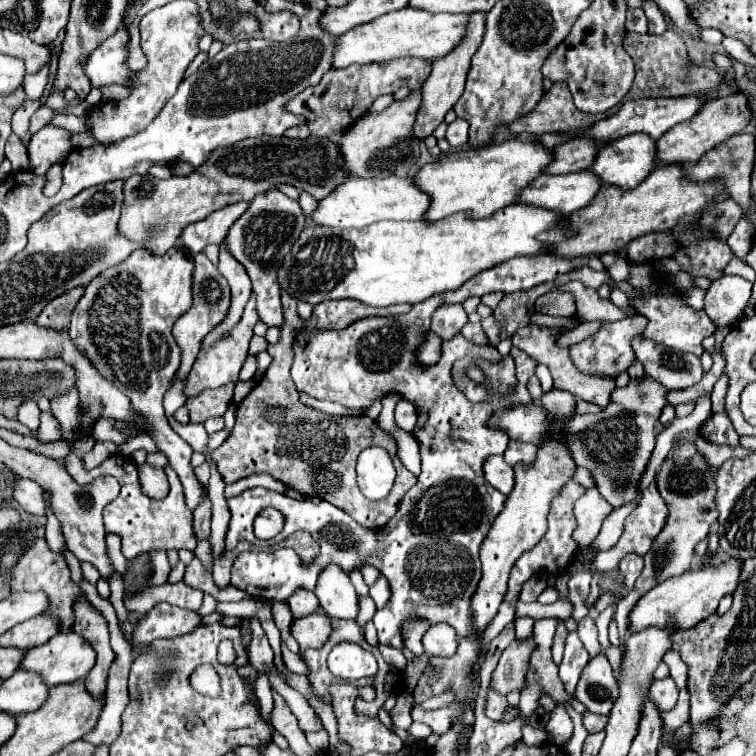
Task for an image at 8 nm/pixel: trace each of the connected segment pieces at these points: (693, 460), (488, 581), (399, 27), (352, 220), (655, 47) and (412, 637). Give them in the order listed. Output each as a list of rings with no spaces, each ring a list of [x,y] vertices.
[[[683,441],[681,449],[667,455],[661,469],[657,471],[657,487],[659,487],[659,493],[663,495],[663,499],[665,499],[665,503],[669,507],[669,517],[667,517],[667,523],[665,523],[663,531],[653,541],[651,551],[647,551],[647,555],[645,555],[645,567],[643,567],[639,579],[635,581],[635,587],[617,603],[615,621],[619,625],[621,651],[623,651],[623,641],[625,641],[627,633],[629,633],[627,631],[627,615],[631,613],[631,607],[635,607],[635,603],[649,589],[653,589],[661,579],[681,575],[683,571],[687,571],[689,565],[691,565],[691,559],[693,559],[695,545],[701,539],[707,537],[709,529],[717,521],[717,509],[713,505],[713,493],[715,493],[713,471],[703,461],[703,457],[697,453],[695,445]]]
[[[551,439],[551,443],[543,443],[537,451],[537,459],[531,465],[517,463],[515,467],[515,487],[511,495],[505,501],[503,511],[493,521],[491,531],[487,533],[485,541],[481,543],[481,563],[483,563],[483,577],[479,581],[479,587],[471,599],[471,611],[473,621],[479,631],[483,631],[489,621],[495,617],[503,595],[507,591],[507,579],[509,571],[515,565],[515,561],[533,545],[539,543],[539,539],[547,531],[547,513],[551,509],[551,501],[559,495],[559,491],[573,479],[577,467],[571,459],[571,453],[567,451],[567,443],[563,439]]]
[[[403,7],[399,11],[391,11],[381,15],[379,19],[359,25],[353,31],[347,31],[335,37],[335,55],[333,67],[343,69],[353,63],[381,63],[399,57],[419,57],[419,59],[439,59],[453,51],[465,35],[469,23],[469,13],[451,15],[451,13],[429,13],[429,11],[415,11],[413,7]]]
[[[375,177],[375,179],[349,179],[341,187],[337,187],[331,195],[319,201],[317,211],[313,213],[313,221],[317,225],[327,225],[335,229],[359,229],[369,227],[379,221],[423,221],[427,215],[427,207],[431,197],[419,187],[415,187],[413,177]]]
[[[673,29],[665,31],[663,35],[625,33],[625,51],[631,55],[635,63],[635,81],[625,99],[705,95],[713,93],[721,81],[721,75],[715,69],[691,63],[681,35],[675,33]]]
[[[411,619],[411,623],[403,623],[403,645],[416,656],[424,653],[422,638],[429,627],[429,622],[423,619]]]

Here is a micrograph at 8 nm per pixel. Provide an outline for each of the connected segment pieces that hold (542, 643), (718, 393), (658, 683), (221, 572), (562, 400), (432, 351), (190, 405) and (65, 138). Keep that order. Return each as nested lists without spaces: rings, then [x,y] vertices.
[[[543,618],[535,621],[535,629],[533,629],[535,651],[533,651],[533,655],[531,655],[529,671],[527,671],[527,675],[525,675],[525,687],[521,689],[521,701],[519,701],[521,717],[529,717],[529,715],[539,707],[539,699],[541,699],[543,695],[549,695],[553,701],[563,701],[563,703],[571,701],[571,705],[573,705],[573,709],[575,709],[577,713],[585,713],[585,711],[587,711],[579,701],[575,701],[575,699],[565,691],[565,685],[563,685],[563,681],[559,679],[558,666],[552,661],[552,638],[557,623],[559,623],[559,619],[556,618]]]
[[[725,375],[715,383],[711,391],[711,401],[713,401],[713,411],[723,411],[725,407],[725,389],[727,389],[727,379]]]
[[[671,677],[655,679],[651,685],[651,697],[661,711],[669,711],[677,703],[677,685]]]
[[[239,541],[239,545],[235,549],[225,551],[222,559],[214,562],[212,574],[217,587],[225,587],[230,584],[231,567],[235,561],[235,555],[239,555],[243,549],[251,549],[251,543]]]
[[[551,389],[541,395],[541,403],[547,415],[555,415],[557,419],[559,417],[567,419],[567,415],[575,415],[575,397],[567,391]]]
[[[427,331],[425,341],[417,349],[417,359],[421,365],[431,367],[439,361],[439,355],[441,355],[441,339],[439,335],[435,335],[435,331]]]
[[[223,385],[219,389],[205,391],[187,399],[185,407],[189,409],[191,423],[203,423],[209,417],[223,417],[233,399],[233,385]]]
[[[47,125],[31,137],[27,149],[31,171],[35,171],[35,175],[45,175],[53,163],[63,161],[63,155],[71,151],[69,133],[53,125]]]

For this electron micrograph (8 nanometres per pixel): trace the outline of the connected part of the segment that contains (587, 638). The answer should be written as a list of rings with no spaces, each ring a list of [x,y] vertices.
[[[585,617],[583,621],[579,621],[579,631],[577,633],[579,633],[579,639],[583,641],[583,645],[585,645],[585,649],[589,651],[591,657],[601,653],[601,645],[597,641],[597,627],[595,627],[591,617]]]

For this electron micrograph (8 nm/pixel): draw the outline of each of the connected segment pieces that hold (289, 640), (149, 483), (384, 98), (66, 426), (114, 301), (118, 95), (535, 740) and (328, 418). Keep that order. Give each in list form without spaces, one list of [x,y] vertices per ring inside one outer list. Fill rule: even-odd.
[[[274,601],[271,605],[273,620],[280,631],[281,639],[293,653],[298,654],[299,644],[290,634],[290,625],[293,622],[293,616],[288,604]]]
[[[147,463],[139,467],[139,481],[141,481],[143,493],[153,497],[153,499],[161,499],[169,491],[169,483],[167,483],[165,471],[157,469],[157,467],[151,467]]]
[[[381,95],[379,99],[375,99],[375,103],[367,109],[367,113],[365,115],[373,115],[373,113],[381,113],[383,109],[387,109],[389,105],[391,105],[391,101],[393,101],[393,97],[391,95]]]
[[[67,391],[63,395],[55,395],[51,399],[51,411],[55,419],[59,419],[61,429],[63,429],[63,439],[77,439],[77,409],[79,405],[79,393],[77,391]]]
[[[173,247],[167,255],[151,255],[151,251],[137,249],[125,261],[99,273],[79,299],[71,313],[69,335],[79,349],[95,363],[95,369],[115,383],[123,391],[135,411],[147,417],[151,435],[157,447],[167,455],[169,465],[179,477],[185,489],[187,507],[195,509],[203,499],[203,487],[199,485],[193,467],[189,465],[193,449],[170,427],[163,411],[163,395],[171,387],[171,381],[181,363],[181,349],[171,333],[173,323],[193,303],[193,259],[187,251]]]
[[[107,85],[107,87],[101,87],[101,91],[103,91],[103,99],[113,101],[113,103],[123,101],[124,98],[131,95],[131,89],[121,87],[121,85]]]
[[[523,727],[523,737],[525,745],[539,745],[539,743],[545,743],[549,741],[549,735],[545,731],[537,731],[533,727]]]
[[[281,291],[281,303],[283,303],[283,315],[285,315],[281,335],[279,335],[279,341],[275,345],[269,345],[267,349],[273,357],[273,363],[265,371],[263,379],[253,387],[253,391],[239,403],[237,413],[235,413],[237,421],[235,421],[233,433],[213,453],[219,473],[223,475],[225,483],[233,483],[237,479],[243,479],[255,473],[269,473],[271,477],[299,491],[305,497],[319,497],[343,509],[347,515],[355,517],[355,521],[361,523],[363,527],[373,527],[369,517],[375,517],[375,527],[383,527],[395,515],[397,505],[403,499],[403,495],[417,481],[413,473],[409,473],[397,459],[395,441],[383,429],[379,429],[379,425],[369,417],[363,417],[363,415],[333,417],[333,415],[323,415],[315,409],[305,407],[299,401],[299,393],[289,375],[289,369],[293,363],[293,341],[299,333],[299,322],[301,322],[301,333],[311,333],[319,329],[341,329],[365,317],[403,315],[411,309],[411,305],[391,305],[385,309],[375,309],[375,307],[367,307],[365,303],[355,303],[355,299],[341,299],[341,301],[331,301],[331,303],[319,303],[319,307],[313,307],[313,315],[309,319],[302,320],[297,313],[297,299],[291,299],[291,295],[285,295],[285,291]],[[373,445],[383,447],[391,455],[393,465],[397,469],[393,489],[389,491],[385,499],[379,499],[379,501],[367,499],[359,491],[357,481],[355,481],[357,455],[363,449],[373,447]]]

